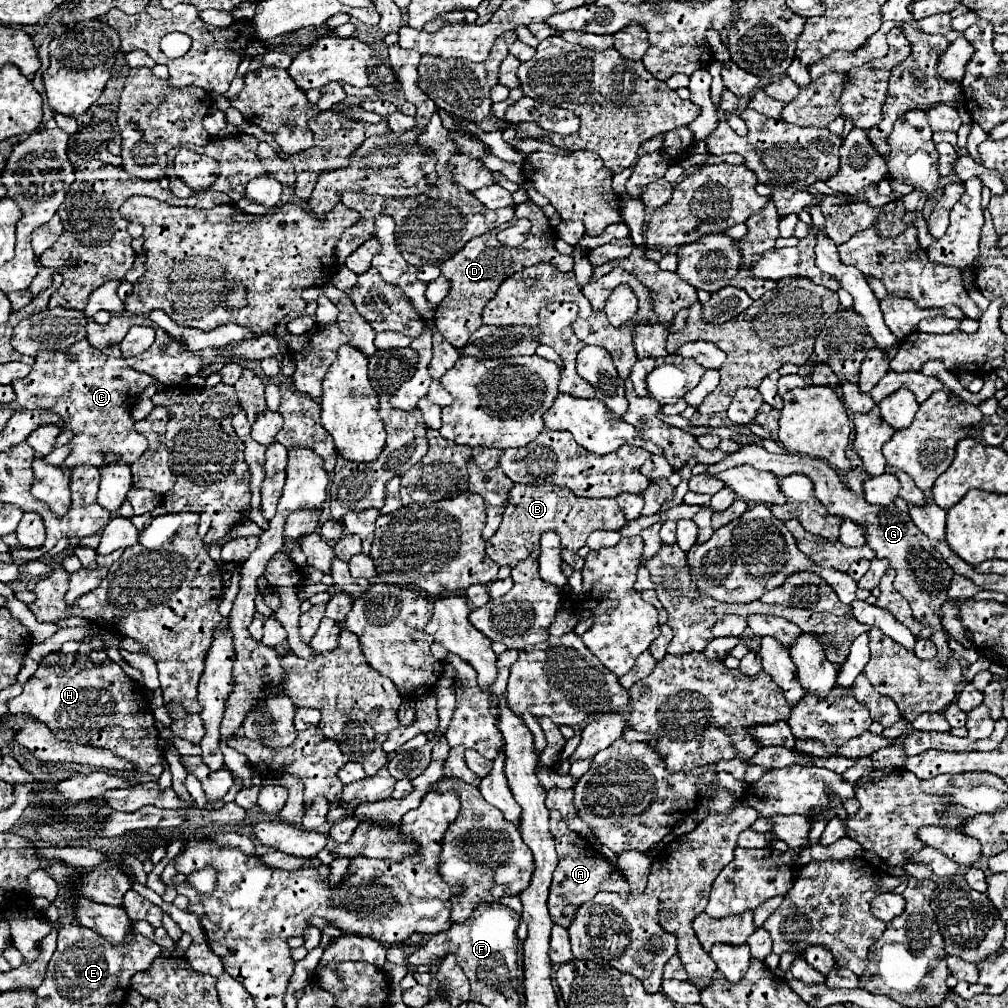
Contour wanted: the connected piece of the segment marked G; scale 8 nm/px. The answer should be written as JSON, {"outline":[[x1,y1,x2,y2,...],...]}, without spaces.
{"outline":[[749,444,749,446,741,446,737,452,729,454,725,460,707,466,705,474,719,474,727,468,735,468,741,464,749,464,757,470,769,470,775,472,777,476,789,476,789,474,805,474,813,480,815,484,815,498,827,508,827,512,831,512,833,516,841,516,847,518,855,524,863,524,865,530,865,538,867,538,867,546,875,550,877,558,885,558,891,562,891,568,897,572,895,576,895,590,901,592,905,596,905,600,909,602,913,616,923,622,923,624,931,624,935,628,931,640,937,646,937,658,941,662,947,660,947,656,951,656,951,650,947,646,947,634,941,630,939,626,939,614,937,608,947,600,947,588,951,584,953,578,953,570,947,566,947,562,939,556,939,552,935,552,935,548,931,546,931,542,927,540,927,536,923,536,909,514,901,512,895,504,889,506,873,506,867,504,867,500,863,496,855,496,839,478,839,474,829,468,823,460,817,458,809,458,809,456,801,456,801,454,771,454,767,452,763,446,757,444]]}

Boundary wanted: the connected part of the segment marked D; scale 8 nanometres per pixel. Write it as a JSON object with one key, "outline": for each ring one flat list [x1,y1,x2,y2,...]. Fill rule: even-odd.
{"outline":[[531,200,525,204,519,204,515,210,515,218,537,218,537,224,533,226,529,238,521,246,517,248,503,246,495,236,497,230,491,230,491,232,477,236,475,240,469,240,461,252,457,252,453,258,441,264,441,274,447,276,447,280,451,282,451,288,445,300,435,308,437,312,435,326,437,326,437,332,441,332,441,336,449,340,455,348,465,346,471,334,481,326,483,306,495,296,495,290,507,276,527,266,533,266,537,262,551,262,561,272,573,270,573,256,561,256,555,250,555,234,549,226,549,218,543,214,539,206,535,206]]}

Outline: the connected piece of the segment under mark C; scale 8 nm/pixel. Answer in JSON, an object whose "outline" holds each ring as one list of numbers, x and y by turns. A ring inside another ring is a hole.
{"outline":[[81,340,63,352,39,352,29,376,15,380,11,386,19,408,49,410,49,406,43,404,51,402,51,410,63,420,59,428,73,432,71,454,63,464,65,470,71,472,81,464,103,468,107,452,113,452,119,464,133,464,147,450,147,438,133,430,129,410,139,402,139,394,151,384,159,386,153,376,129,368,123,358,109,358,87,340]]}

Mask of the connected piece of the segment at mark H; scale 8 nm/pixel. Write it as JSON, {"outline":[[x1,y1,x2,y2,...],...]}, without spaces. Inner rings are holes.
{"outline":[[51,652,37,672,25,682,23,692,7,702,9,714,27,714,45,724,55,738,79,744,91,744,111,750,119,758,131,760,141,774,161,776,163,766,157,752,157,728,153,720,147,690,111,660,95,666,91,658,79,654]]}

